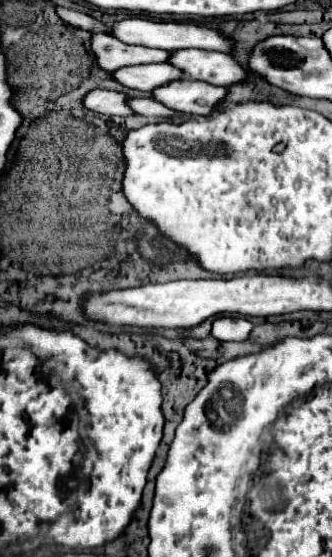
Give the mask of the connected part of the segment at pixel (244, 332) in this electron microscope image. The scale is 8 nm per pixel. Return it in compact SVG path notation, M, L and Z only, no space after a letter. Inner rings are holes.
M222 317L214 321L212 337L220 341L246 341L252 327L254 325L244 317Z

